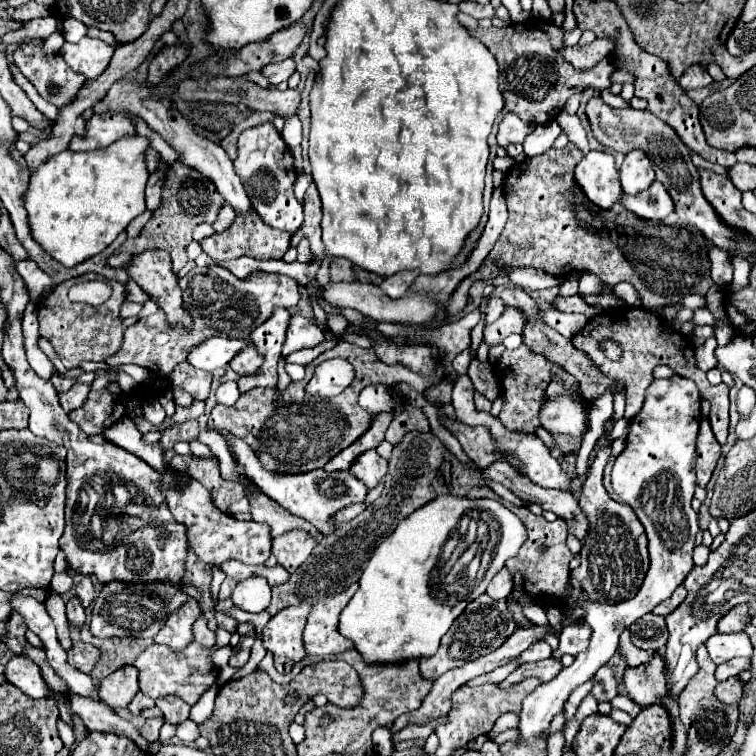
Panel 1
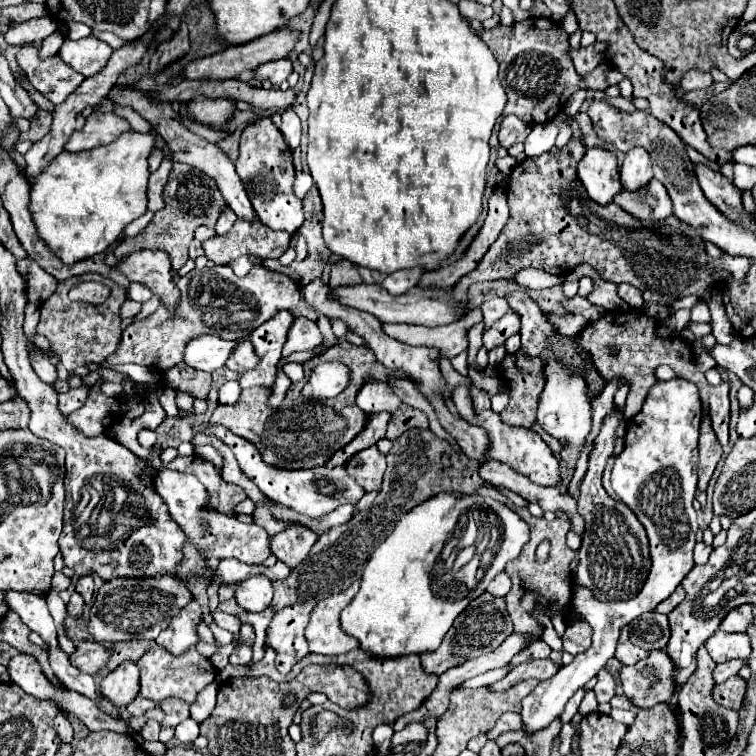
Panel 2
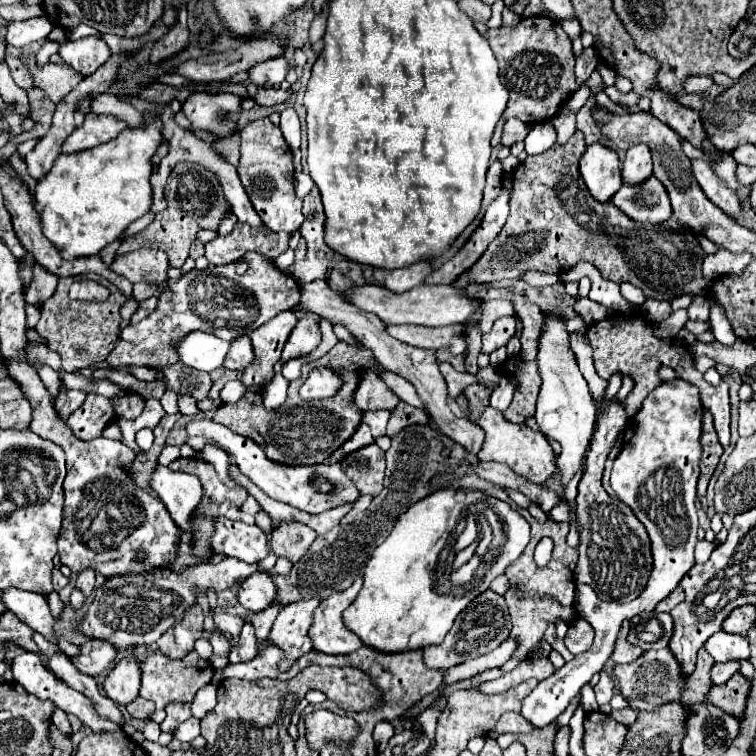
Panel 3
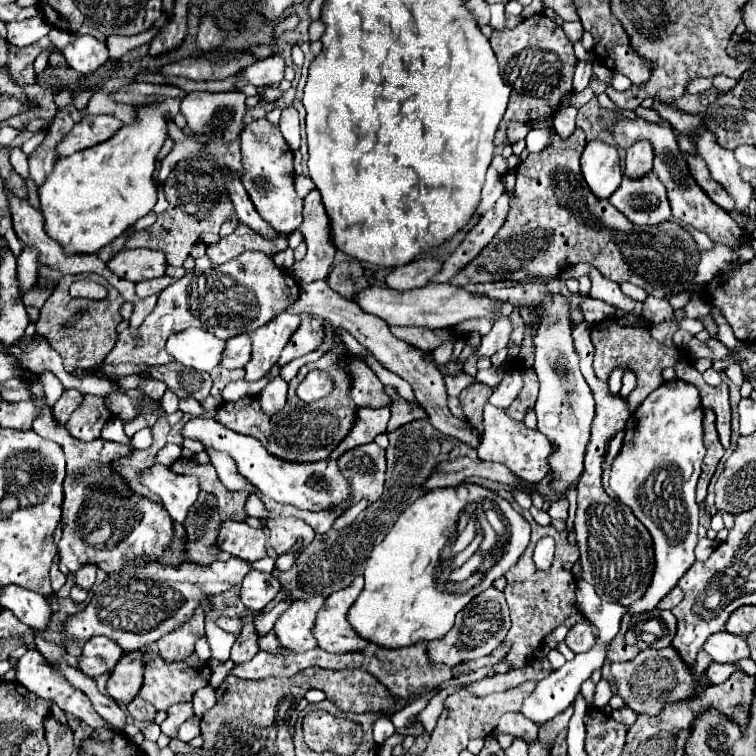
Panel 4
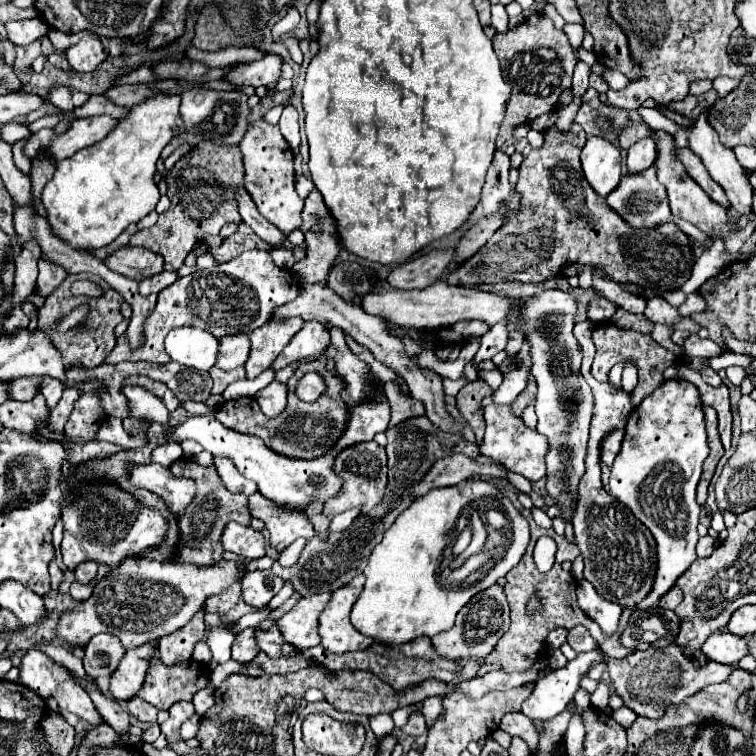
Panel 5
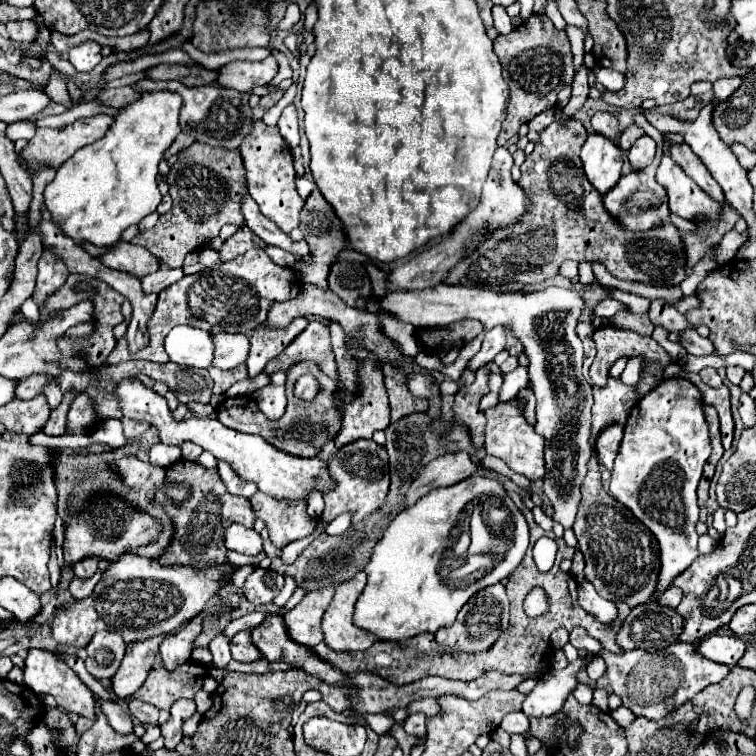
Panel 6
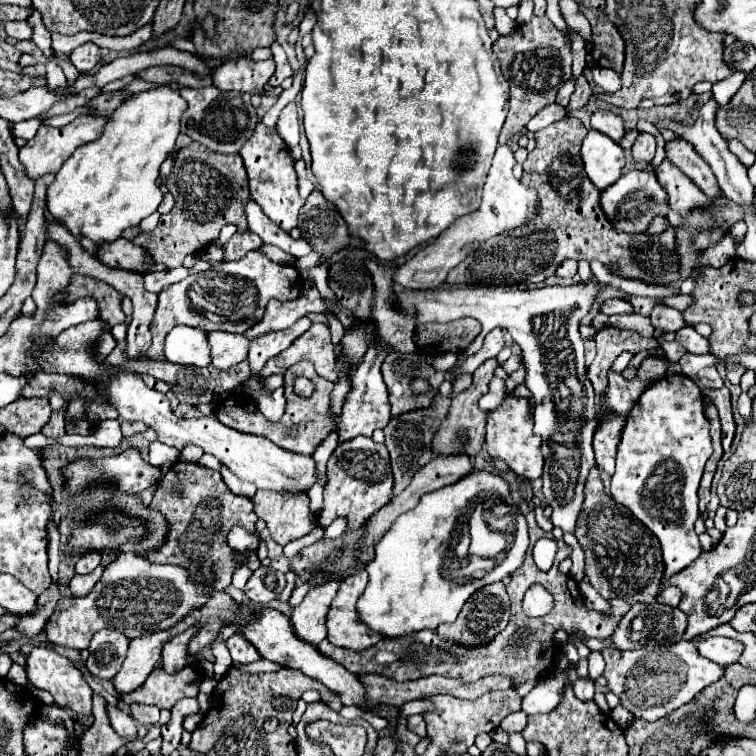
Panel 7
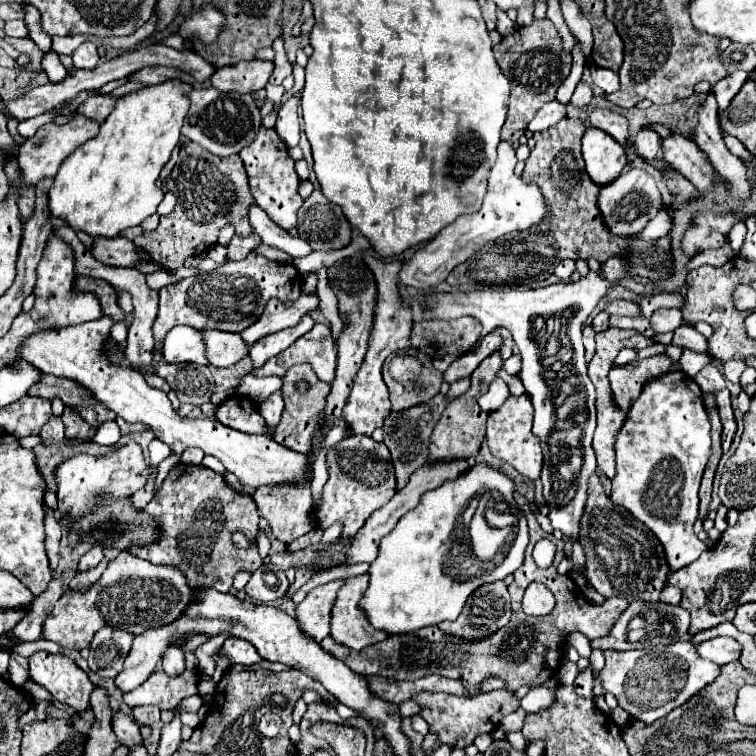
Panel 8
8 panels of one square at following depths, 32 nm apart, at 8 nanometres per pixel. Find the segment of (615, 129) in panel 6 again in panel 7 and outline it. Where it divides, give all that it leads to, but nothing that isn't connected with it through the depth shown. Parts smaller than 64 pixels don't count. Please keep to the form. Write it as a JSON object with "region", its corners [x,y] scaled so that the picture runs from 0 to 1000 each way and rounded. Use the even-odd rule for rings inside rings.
{"region":[[[788,146],[783,151],[783,169],[794,172],[794,175],[802,175],[802,180],[812,183],[817,190],[823,188],[823,180],[828,175],[825,159],[807,146]]]}

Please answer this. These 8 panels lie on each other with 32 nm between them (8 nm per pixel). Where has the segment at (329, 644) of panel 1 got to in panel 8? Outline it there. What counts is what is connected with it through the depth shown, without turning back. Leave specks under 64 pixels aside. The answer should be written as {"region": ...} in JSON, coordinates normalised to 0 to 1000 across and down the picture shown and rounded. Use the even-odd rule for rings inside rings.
{"region":[[[487,759],[460,765],[450,778],[444,799],[439,804],[439,833],[437,841],[460,857],[479,860],[489,852],[508,847],[516,839],[492,831],[487,817],[481,817],[481,807],[476,807],[476,791],[487,778]]]}

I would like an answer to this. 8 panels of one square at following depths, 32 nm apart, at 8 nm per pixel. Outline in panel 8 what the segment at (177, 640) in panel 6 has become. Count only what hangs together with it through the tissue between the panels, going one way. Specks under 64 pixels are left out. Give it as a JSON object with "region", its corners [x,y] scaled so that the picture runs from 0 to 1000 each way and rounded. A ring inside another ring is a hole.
{"region":[[[228,852],[217,868],[214,868],[214,881],[217,881],[217,889],[222,889],[222,894],[233,894],[233,892],[241,892],[246,884],[243,884],[243,865],[238,860],[235,852]]]}

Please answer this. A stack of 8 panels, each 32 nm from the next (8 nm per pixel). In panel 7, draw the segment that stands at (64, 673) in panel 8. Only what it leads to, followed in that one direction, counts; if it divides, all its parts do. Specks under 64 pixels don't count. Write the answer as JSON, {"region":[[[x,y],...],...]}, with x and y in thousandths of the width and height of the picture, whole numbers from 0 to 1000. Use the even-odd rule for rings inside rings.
{"region":[[[48,857],[42,860],[42,865],[34,870],[34,889],[37,889],[37,902],[45,905],[48,910],[63,913],[74,931],[82,937],[93,937],[101,944],[119,944],[122,942],[122,910],[116,907],[116,902],[111,899],[111,892],[95,878],[95,873],[90,873],[87,868],[61,860],[61,857]]]}

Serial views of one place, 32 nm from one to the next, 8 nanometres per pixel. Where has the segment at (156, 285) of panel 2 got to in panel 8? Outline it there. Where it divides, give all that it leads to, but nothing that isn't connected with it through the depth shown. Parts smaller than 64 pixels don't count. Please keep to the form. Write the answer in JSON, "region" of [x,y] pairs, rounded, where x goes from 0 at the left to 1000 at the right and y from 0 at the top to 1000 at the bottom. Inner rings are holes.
{"region":[[[153,312],[153,315],[124,315],[124,323],[119,328],[127,344],[143,349],[143,352],[177,352],[183,344],[177,320]]]}

